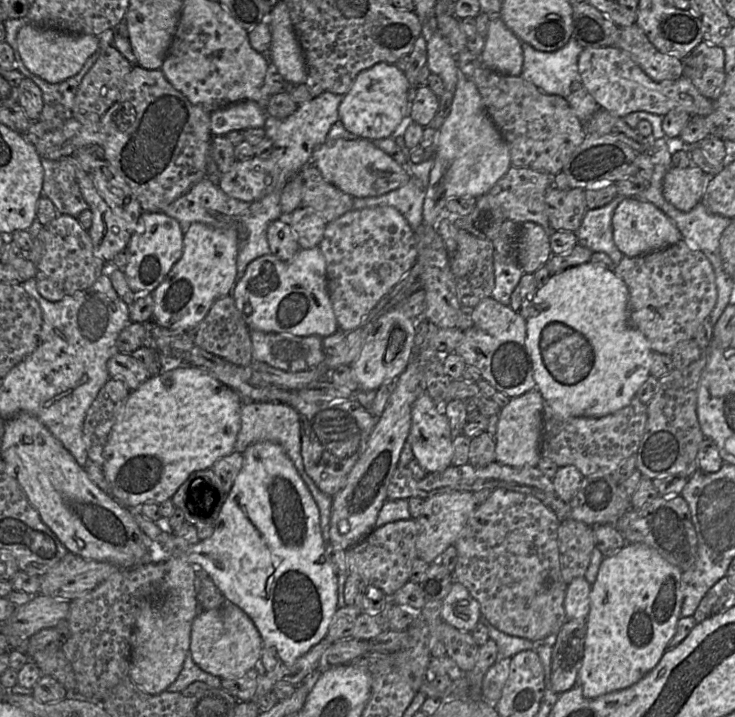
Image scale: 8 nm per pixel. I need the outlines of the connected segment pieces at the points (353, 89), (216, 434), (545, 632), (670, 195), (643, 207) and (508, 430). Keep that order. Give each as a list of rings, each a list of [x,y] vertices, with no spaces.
[[[379,62],[356,76],[338,106],[338,116],[348,132],[359,139],[375,141],[401,134],[401,128],[409,122],[409,106],[410,84],[405,72],[395,64]]]
[[[172,366],[161,373],[153,375],[137,389],[130,392],[123,409],[121,410],[112,430],[109,434],[106,446],[103,451],[104,463],[101,466],[103,474],[110,486],[110,495],[121,505],[129,509],[138,509],[146,503],[160,504],[171,499],[179,487],[185,482],[192,472],[212,468],[214,463],[231,452],[235,451],[234,446],[238,432],[241,427],[241,409],[243,399],[233,389],[223,384],[213,375],[198,369],[194,366]]]
[[[496,488],[491,495],[482,503],[477,505],[470,514],[467,522],[455,542],[457,550],[457,563],[453,571],[453,581],[462,584],[470,593],[470,595],[478,601],[480,606],[480,614],[499,631],[531,641],[540,641],[544,638],[553,639],[562,625],[566,622],[566,614],[564,610],[564,598],[568,584],[564,581],[561,573],[560,554],[558,547],[558,528],[560,521],[555,513],[546,507],[539,499],[524,493],[510,491],[505,488]]]
[[[696,166],[671,167],[663,179],[663,196],[676,209],[689,212],[701,202],[707,182],[712,177],[714,176],[706,176]]]
[[[625,198],[615,209],[612,217],[613,240],[626,257],[639,257],[666,249],[682,240],[673,221],[655,205],[635,198]]]
[[[533,389],[521,396],[514,397],[499,413],[499,422],[495,436],[495,462],[511,467],[537,467],[541,456],[542,418],[545,401],[538,391]]]

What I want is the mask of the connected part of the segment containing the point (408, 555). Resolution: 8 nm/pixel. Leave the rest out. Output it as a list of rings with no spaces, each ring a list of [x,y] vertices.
[[[415,519],[397,520],[375,528],[364,540],[347,550],[350,573],[358,574],[367,586],[383,591],[389,598],[402,588],[410,578],[418,558],[416,541],[418,525]]]

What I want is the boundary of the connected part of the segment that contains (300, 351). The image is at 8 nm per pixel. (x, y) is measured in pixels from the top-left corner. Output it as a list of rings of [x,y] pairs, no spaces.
[[[250,330],[253,361],[264,362],[286,372],[300,372],[322,367],[326,355],[322,338],[295,336]]]

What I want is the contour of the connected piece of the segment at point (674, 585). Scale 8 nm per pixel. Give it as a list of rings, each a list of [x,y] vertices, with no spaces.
[[[627,543],[602,560],[590,590],[584,654],[578,672],[583,695],[594,699],[639,682],[658,664],[676,632],[683,602],[682,571],[641,543]]]

